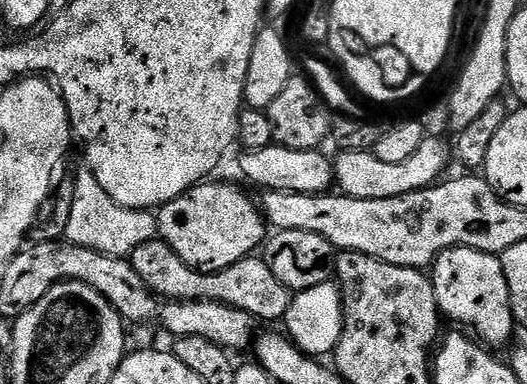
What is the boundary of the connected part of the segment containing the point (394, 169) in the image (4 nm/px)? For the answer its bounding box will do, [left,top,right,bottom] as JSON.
[333,136,452,200]

